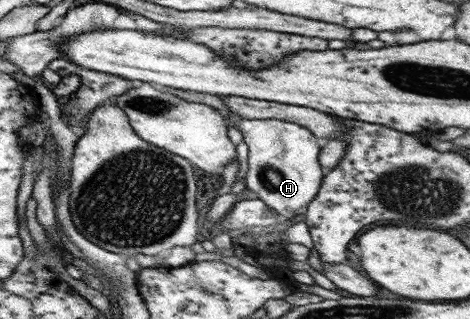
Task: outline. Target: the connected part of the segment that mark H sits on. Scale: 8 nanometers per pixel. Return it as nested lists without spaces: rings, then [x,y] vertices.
[[[228,117],[224,123],[234,127],[243,136],[247,149],[247,169],[245,187],[254,191],[258,199],[278,215],[286,218],[304,211],[308,202],[316,195],[323,173],[317,162],[321,140],[312,135],[308,129],[280,119],[241,119],[231,124]]]

